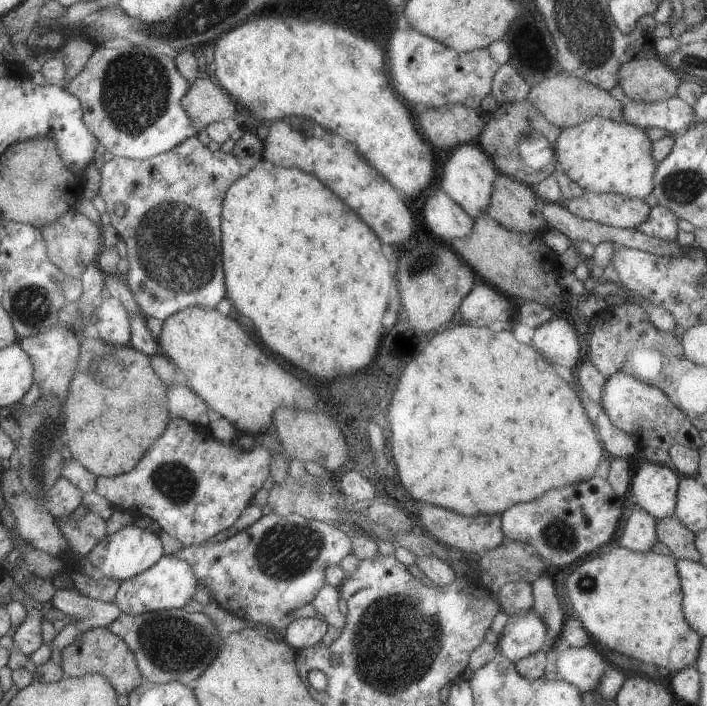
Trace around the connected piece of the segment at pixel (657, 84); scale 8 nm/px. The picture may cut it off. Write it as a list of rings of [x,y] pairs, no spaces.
[[[660,56],[631,60],[619,70],[619,85],[626,98],[645,103],[676,97],[683,79]]]

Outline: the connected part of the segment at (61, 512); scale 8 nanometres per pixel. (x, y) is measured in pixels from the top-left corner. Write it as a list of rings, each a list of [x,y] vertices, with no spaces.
[[[58,477],[51,489],[43,494],[43,506],[58,520],[72,514],[80,506],[83,495],[67,478]]]

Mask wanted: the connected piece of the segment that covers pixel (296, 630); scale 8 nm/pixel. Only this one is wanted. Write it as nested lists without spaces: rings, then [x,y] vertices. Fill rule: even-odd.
[[[321,616],[293,619],[285,628],[281,639],[297,651],[306,647],[321,646],[329,625]]]

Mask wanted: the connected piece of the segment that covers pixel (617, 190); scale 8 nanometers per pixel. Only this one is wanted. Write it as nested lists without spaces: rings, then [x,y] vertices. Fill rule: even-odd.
[[[595,116],[579,125],[562,129],[553,150],[558,156],[558,172],[566,173],[585,191],[645,199],[653,192],[657,167],[652,143],[647,131],[636,125]]]

